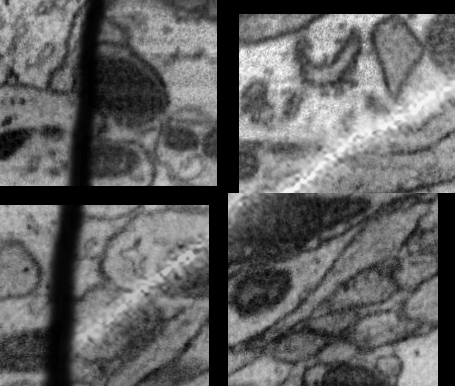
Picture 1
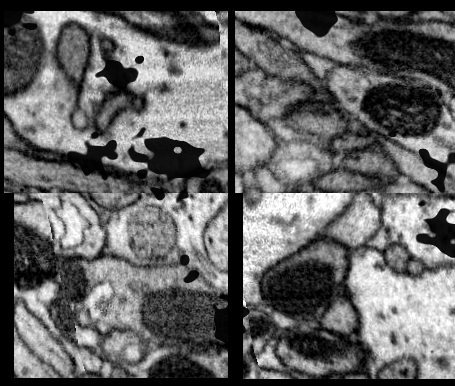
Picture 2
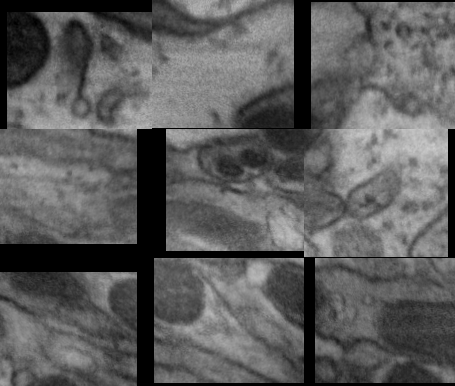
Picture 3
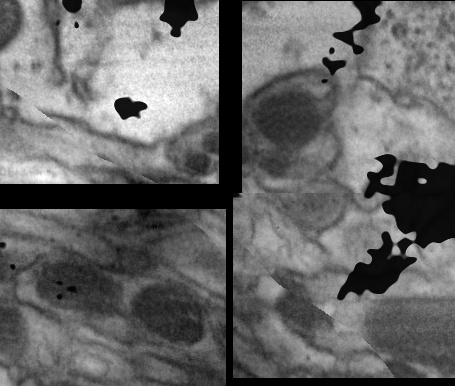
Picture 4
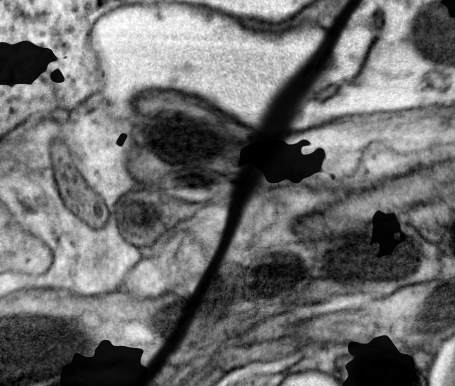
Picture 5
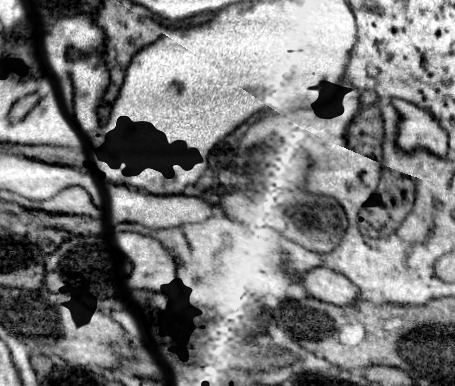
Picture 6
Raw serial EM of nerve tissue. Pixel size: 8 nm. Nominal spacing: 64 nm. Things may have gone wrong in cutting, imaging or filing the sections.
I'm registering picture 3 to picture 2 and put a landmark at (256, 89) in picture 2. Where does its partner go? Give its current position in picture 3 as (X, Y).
(7, 281)

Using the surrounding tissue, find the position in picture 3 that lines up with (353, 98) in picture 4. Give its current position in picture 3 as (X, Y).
(356, 114)

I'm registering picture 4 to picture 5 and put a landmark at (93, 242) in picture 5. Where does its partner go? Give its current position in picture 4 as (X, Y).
(372, 226)

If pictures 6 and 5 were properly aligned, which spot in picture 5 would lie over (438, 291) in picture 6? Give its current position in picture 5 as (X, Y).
(46, 282)

